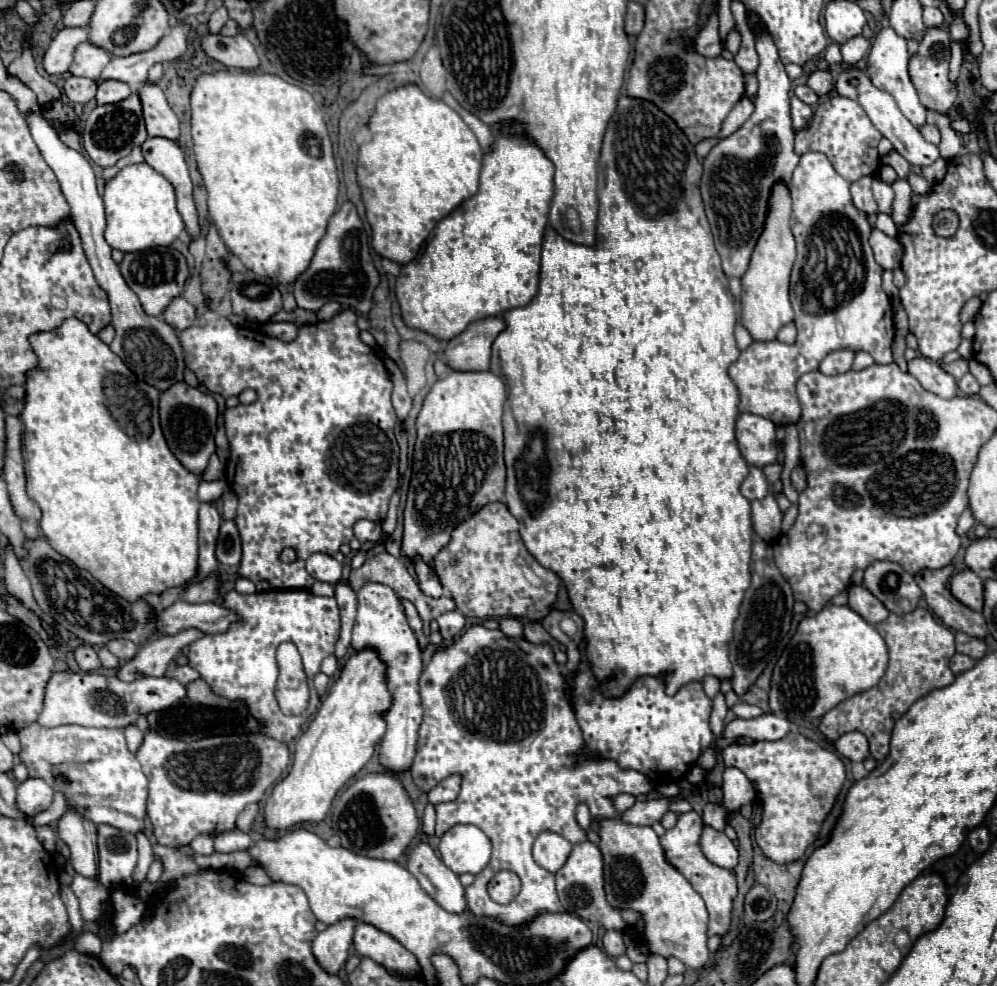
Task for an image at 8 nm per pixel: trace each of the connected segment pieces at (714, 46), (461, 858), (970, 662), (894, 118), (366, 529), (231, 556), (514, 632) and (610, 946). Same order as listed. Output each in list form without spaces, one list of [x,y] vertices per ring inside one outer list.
[[[710,15],[706,25],[696,37],[696,51],[704,57],[718,57],[722,53],[720,35],[718,35],[718,15]]]
[[[454,825],[442,835],[438,851],[454,873],[478,875],[490,861],[490,839],[476,825]]]
[[[956,653],[952,659],[950,659],[950,669],[954,671],[954,675],[962,673],[962,671],[968,671],[974,667],[974,659],[968,657],[968,655],[962,655],[962,653]]]
[[[848,69],[848,71],[840,73],[838,83],[836,83],[836,89],[838,89],[838,93],[840,93],[842,97],[854,99],[854,101],[858,101],[858,103],[864,107],[864,111],[866,111],[866,115],[870,117],[870,121],[874,123],[874,127],[876,127],[886,139],[892,141],[894,149],[896,149],[910,165],[916,165],[916,167],[932,165],[932,163],[940,157],[938,147],[932,145],[932,143],[928,143],[928,141],[922,137],[922,133],[902,115],[902,111],[898,109],[898,105],[896,105],[896,101],[894,101],[892,95],[888,95],[886,91],[880,91],[880,89],[876,89],[876,87],[872,85],[868,73],[858,71],[858,69]]]
[[[366,519],[358,521],[354,525],[354,535],[356,535],[356,539],[360,543],[364,543],[364,541],[376,541],[376,523],[374,521],[366,521]]]
[[[224,521],[220,525],[216,557],[222,565],[238,565],[240,563],[242,547],[240,547],[240,535],[238,535],[234,521]]]
[[[504,617],[500,619],[500,629],[504,635],[510,635],[512,639],[518,639],[524,635],[524,627],[518,619],[512,619],[512,617]]]
[[[606,933],[602,943],[604,943],[604,949],[610,957],[618,957],[618,955],[624,953],[624,941],[622,941],[620,933],[618,935],[616,933]]]

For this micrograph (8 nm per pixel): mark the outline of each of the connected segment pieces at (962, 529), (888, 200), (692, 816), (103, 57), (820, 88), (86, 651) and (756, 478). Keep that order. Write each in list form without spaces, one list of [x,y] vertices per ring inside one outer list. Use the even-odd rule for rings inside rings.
[[[966,509],[964,513],[962,513],[962,517],[960,517],[960,521],[958,521],[958,527],[956,527],[956,533],[958,535],[966,535],[968,533],[968,529],[970,527],[974,527],[974,517],[972,517],[972,511],[970,509]]]
[[[872,181],[872,193],[874,193],[874,199],[878,203],[878,211],[892,215],[892,201],[894,201],[892,187],[882,183],[882,181]]]
[[[688,811],[678,815],[678,823],[668,829],[662,837],[660,837],[660,845],[664,849],[666,861],[676,867],[688,881],[690,885],[702,895],[702,899],[706,901],[708,913],[710,913],[710,921],[708,921],[708,935],[726,935],[728,927],[730,927],[730,913],[732,913],[732,899],[736,897],[736,875],[728,869],[722,869],[714,863],[710,863],[700,847],[700,833],[702,833],[702,817],[696,811]]]
[[[86,41],[74,49],[74,61],[68,73],[74,77],[88,77],[96,81],[108,61],[110,61],[110,55],[106,55],[102,47],[94,47],[90,41]]]
[[[814,71],[810,77],[808,77],[808,87],[818,95],[818,97],[824,97],[832,91],[832,75],[828,71]]]
[[[80,645],[74,651],[74,655],[76,655],[76,661],[78,661],[78,665],[80,665],[82,671],[98,671],[102,667],[96,651],[92,647],[88,647],[88,645]]]
[[[750,467],[750,473],[742,483],[742,495],[748,501],[754,501],[754,499],[764,499],[766,493],[768,493],[768,483],[766,483],[766,477],[764,477],[762,469]]]

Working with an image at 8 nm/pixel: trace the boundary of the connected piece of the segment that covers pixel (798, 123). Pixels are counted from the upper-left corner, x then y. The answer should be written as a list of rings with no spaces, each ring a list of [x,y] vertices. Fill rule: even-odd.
[[[792,95],[792,125],[794,125],[794,129],[804,129],[810,119],[812,119],[812,107]]]

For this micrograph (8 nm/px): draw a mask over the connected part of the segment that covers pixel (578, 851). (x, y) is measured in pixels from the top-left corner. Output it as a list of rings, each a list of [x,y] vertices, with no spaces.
[[[584,841],[584,843],[578,843],[572,847],[572,853],[570,853],[566,865],[556,873],[556,889],[558,889],[558,897],[562,899],[562,905],[566,907],[566,911],[570,915],[578,915],[584,921],[600,923],[606,929],[614,929],[614,931],[624,929],[624,921],[622,921],[620,913],[614,911],[610,907],[610,903],[606,901],[604,861],[602,861],[600,847],[594,845],[592,841]]]

